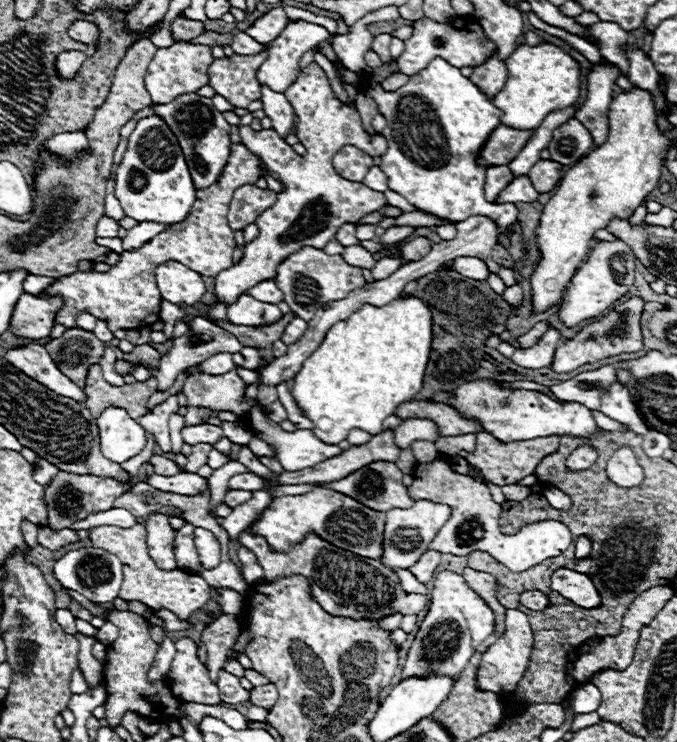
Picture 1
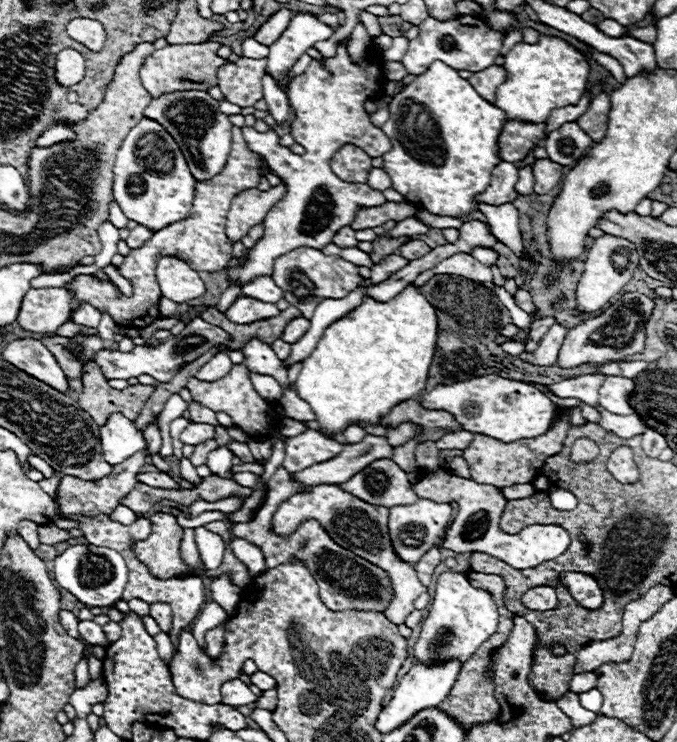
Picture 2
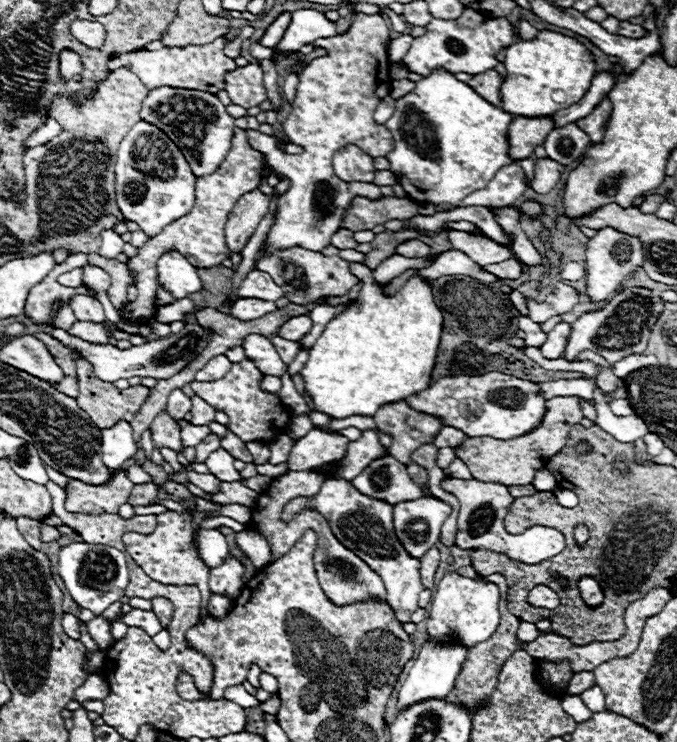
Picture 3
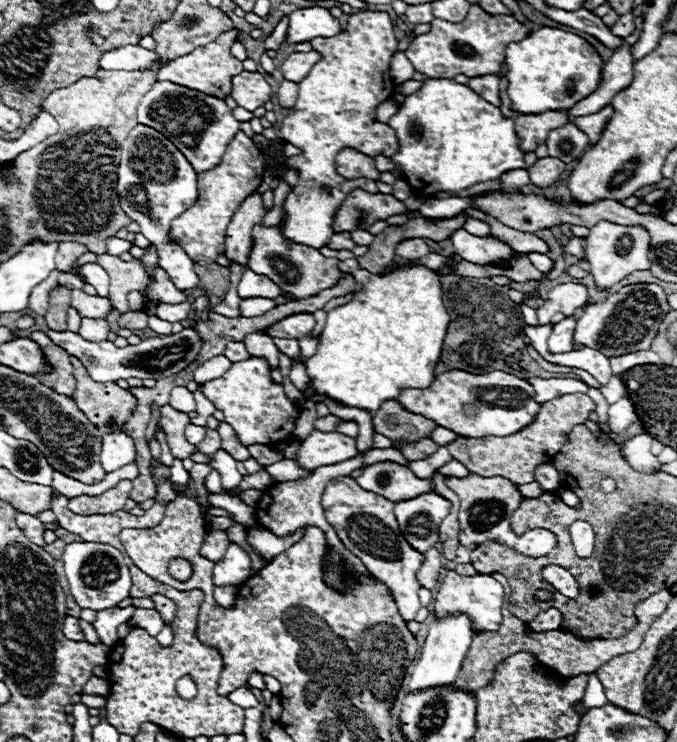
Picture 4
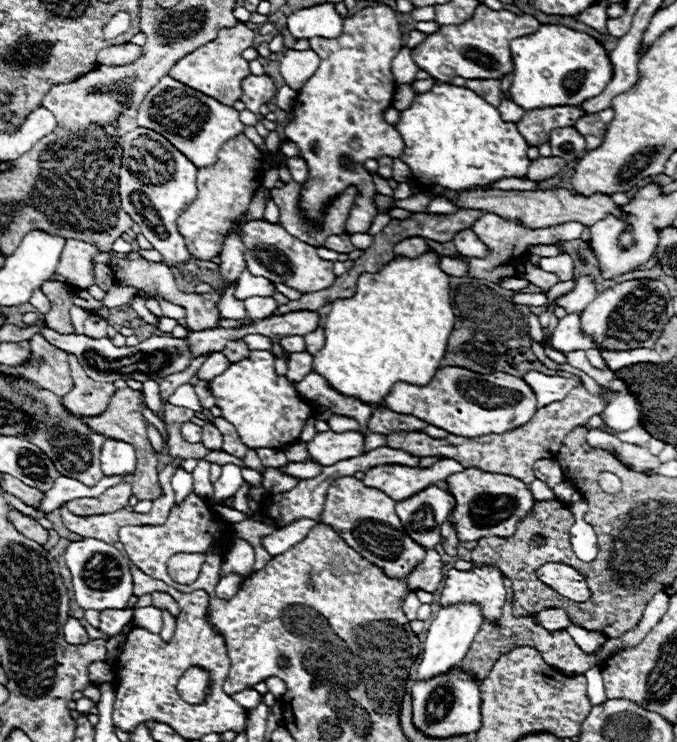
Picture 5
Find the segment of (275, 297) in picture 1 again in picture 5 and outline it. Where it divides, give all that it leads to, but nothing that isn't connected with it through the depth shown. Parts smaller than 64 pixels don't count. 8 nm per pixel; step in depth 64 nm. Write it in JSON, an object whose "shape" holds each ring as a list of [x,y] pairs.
{"shape":[[[244,270],[240,274],[238,286],[236,286],[238,300],[246,300],[252,296],[274,296],[274,292],[276,292],[276,286],[270,280],[266,280],[264,276],[254,276],[248,270]]]}

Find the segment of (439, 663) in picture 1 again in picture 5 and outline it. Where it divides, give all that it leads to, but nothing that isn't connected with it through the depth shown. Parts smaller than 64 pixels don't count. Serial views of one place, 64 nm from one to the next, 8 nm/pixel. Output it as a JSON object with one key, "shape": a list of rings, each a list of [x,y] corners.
{"shape":[[[474,566],[470,572],[450,568],[442,582],[438,604],[450,606],[466,602],[480,604],[486,622],[496,622],[506,602],[506,588],[502,584],[500,570],[494,566]]]}

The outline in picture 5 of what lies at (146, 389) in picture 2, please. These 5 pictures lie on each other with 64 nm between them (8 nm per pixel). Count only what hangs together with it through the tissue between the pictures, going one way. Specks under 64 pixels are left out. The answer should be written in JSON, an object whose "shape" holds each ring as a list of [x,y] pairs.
{"shape":[[[73,354],[68,355],[73,379],[72,392],[64,396],[64,406],[80,416],[100,416],[108,404],[112,394],[118,390],[114,384],[98,384],[90,380]]]}

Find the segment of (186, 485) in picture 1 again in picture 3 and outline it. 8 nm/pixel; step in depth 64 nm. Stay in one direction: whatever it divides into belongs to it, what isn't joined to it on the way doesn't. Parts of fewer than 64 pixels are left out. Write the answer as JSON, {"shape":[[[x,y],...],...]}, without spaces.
{"shape":[[[132,466],[130,470],[128,470],[128,476],[130,476],[130,480],[134,482],[134,484],[146,484],[146,482],[154,482],[154,478],[150,476],[150,474],[146,474],[140,466]]]}

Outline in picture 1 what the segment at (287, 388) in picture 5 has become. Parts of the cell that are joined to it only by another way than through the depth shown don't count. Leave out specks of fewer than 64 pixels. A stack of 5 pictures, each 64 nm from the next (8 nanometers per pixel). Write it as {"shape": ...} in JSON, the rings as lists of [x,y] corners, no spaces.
{"shape":[[[230,370],[220,376],[210,376],[210,374],[190,376],[186,380],[182,392],[188,398],[188,406],[230,410],[242,422],[246,422],[250,406],[258,404],[258,402],[242,402],[244,388],[246,388],[246,384],[240,380],[236,370]]]}

